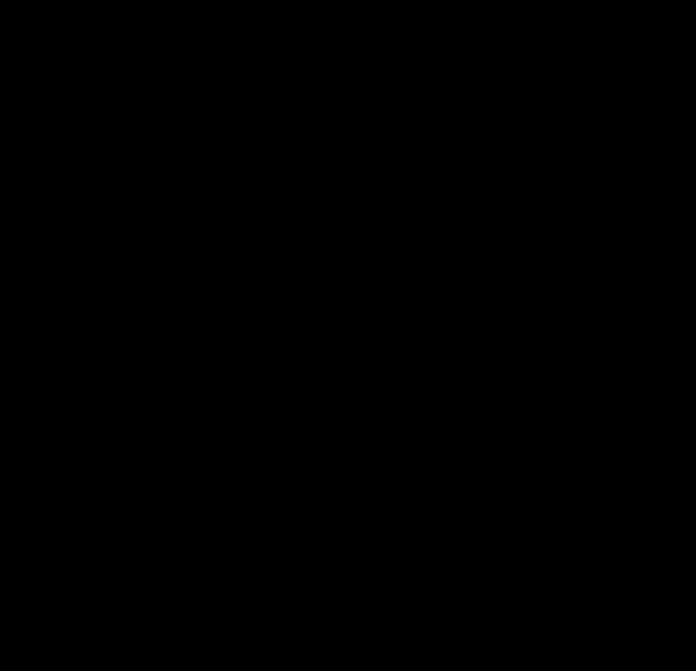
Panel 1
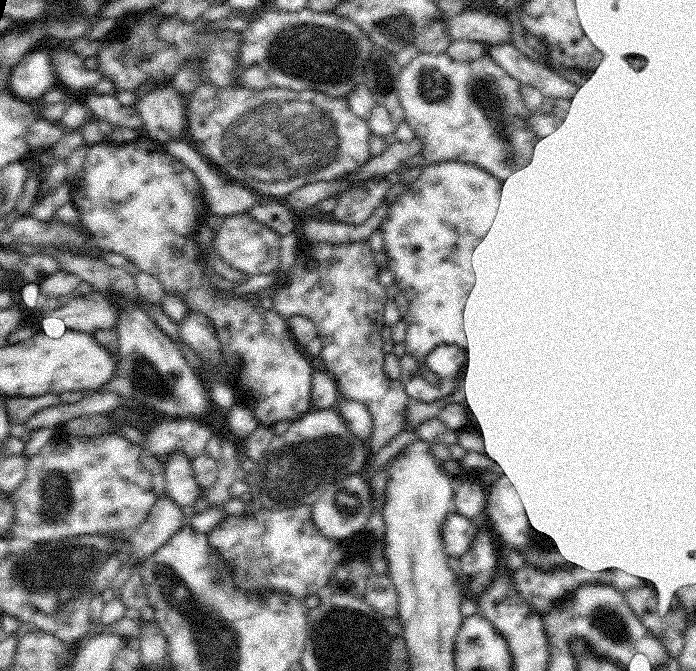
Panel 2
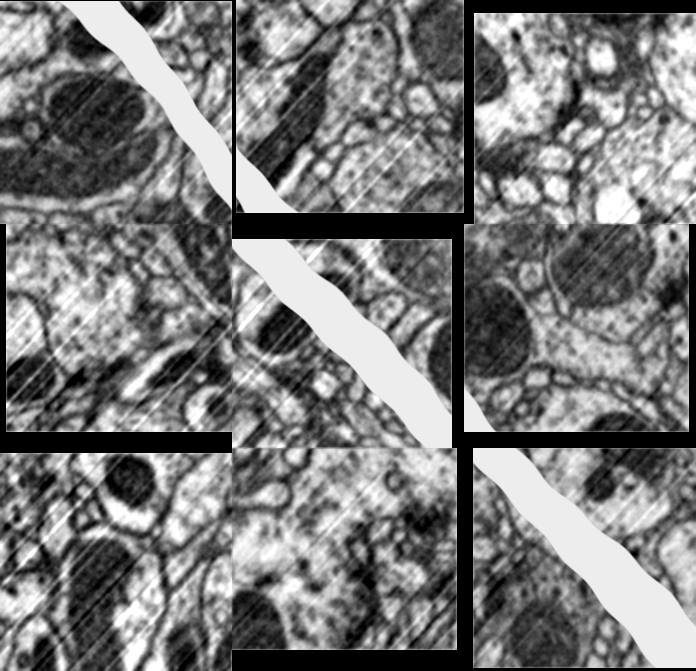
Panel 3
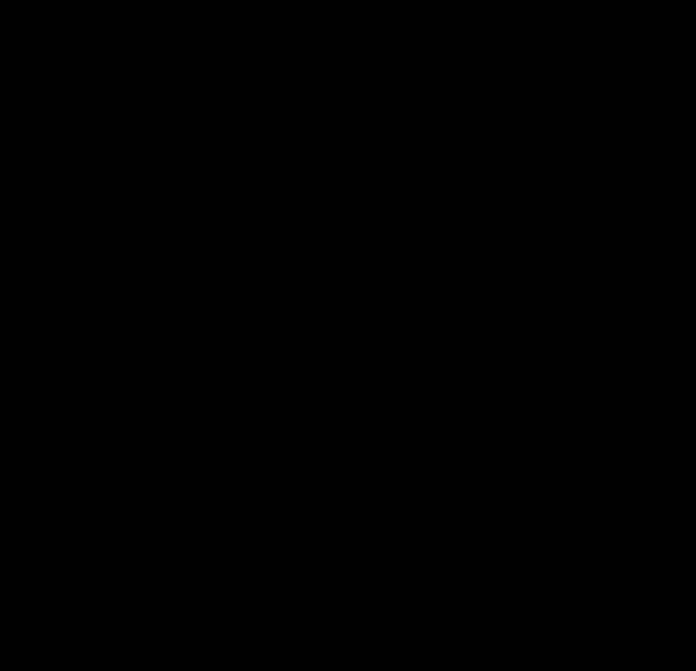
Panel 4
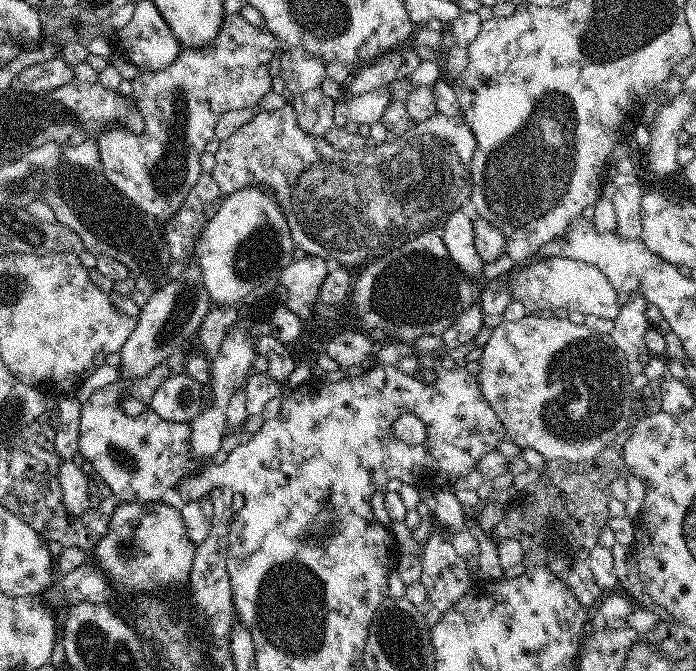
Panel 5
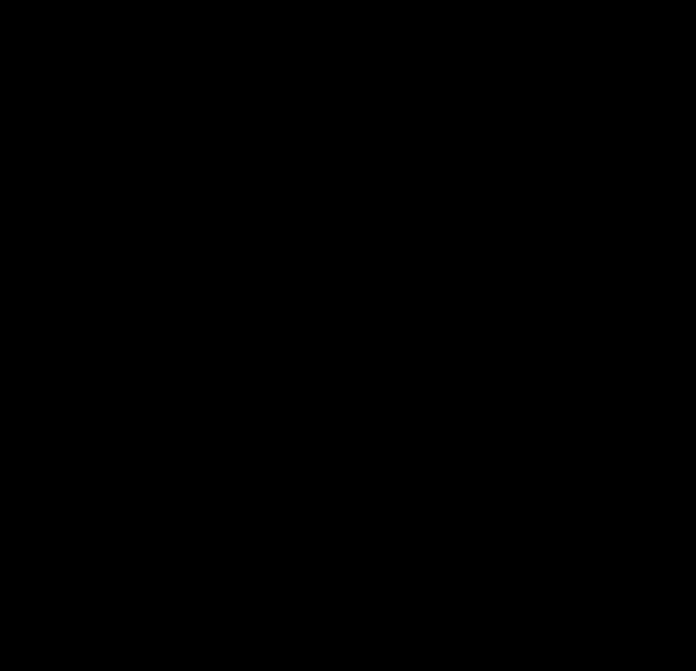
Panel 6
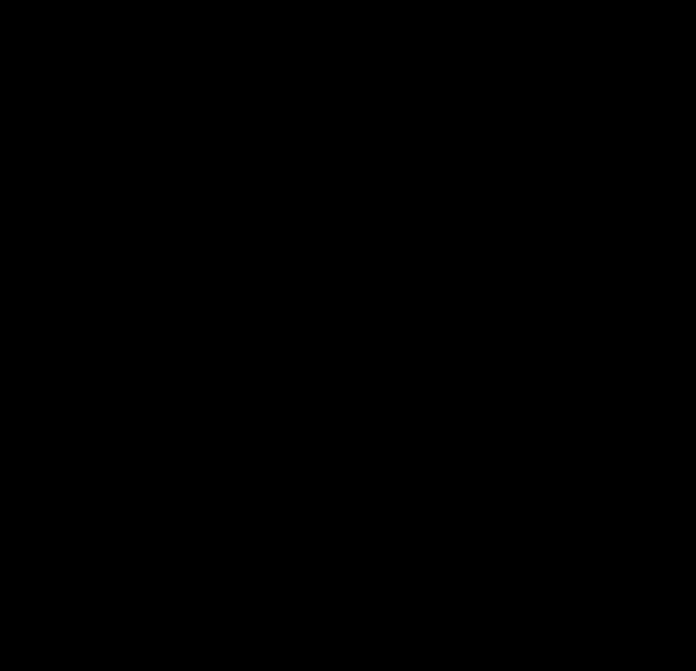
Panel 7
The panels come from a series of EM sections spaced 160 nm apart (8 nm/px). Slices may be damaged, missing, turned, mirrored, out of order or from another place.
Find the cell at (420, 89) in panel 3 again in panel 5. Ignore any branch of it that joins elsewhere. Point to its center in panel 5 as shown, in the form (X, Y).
(300, 72)

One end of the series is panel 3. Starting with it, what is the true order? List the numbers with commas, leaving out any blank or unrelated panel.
3, 5, 2

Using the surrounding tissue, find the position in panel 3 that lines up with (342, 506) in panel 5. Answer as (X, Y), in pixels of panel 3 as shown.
(336, 541)

